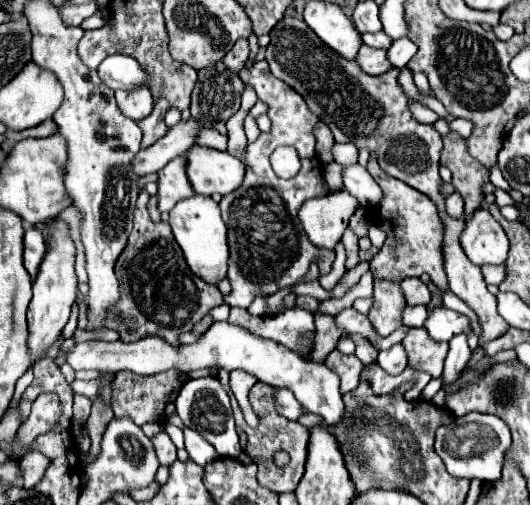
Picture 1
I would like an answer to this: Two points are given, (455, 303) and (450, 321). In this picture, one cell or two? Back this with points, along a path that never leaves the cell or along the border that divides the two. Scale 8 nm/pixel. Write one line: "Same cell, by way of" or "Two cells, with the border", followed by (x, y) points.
Two cells, with the border (442, 305), (467, 316), (470, 320), (471, 328), (478, 338)

